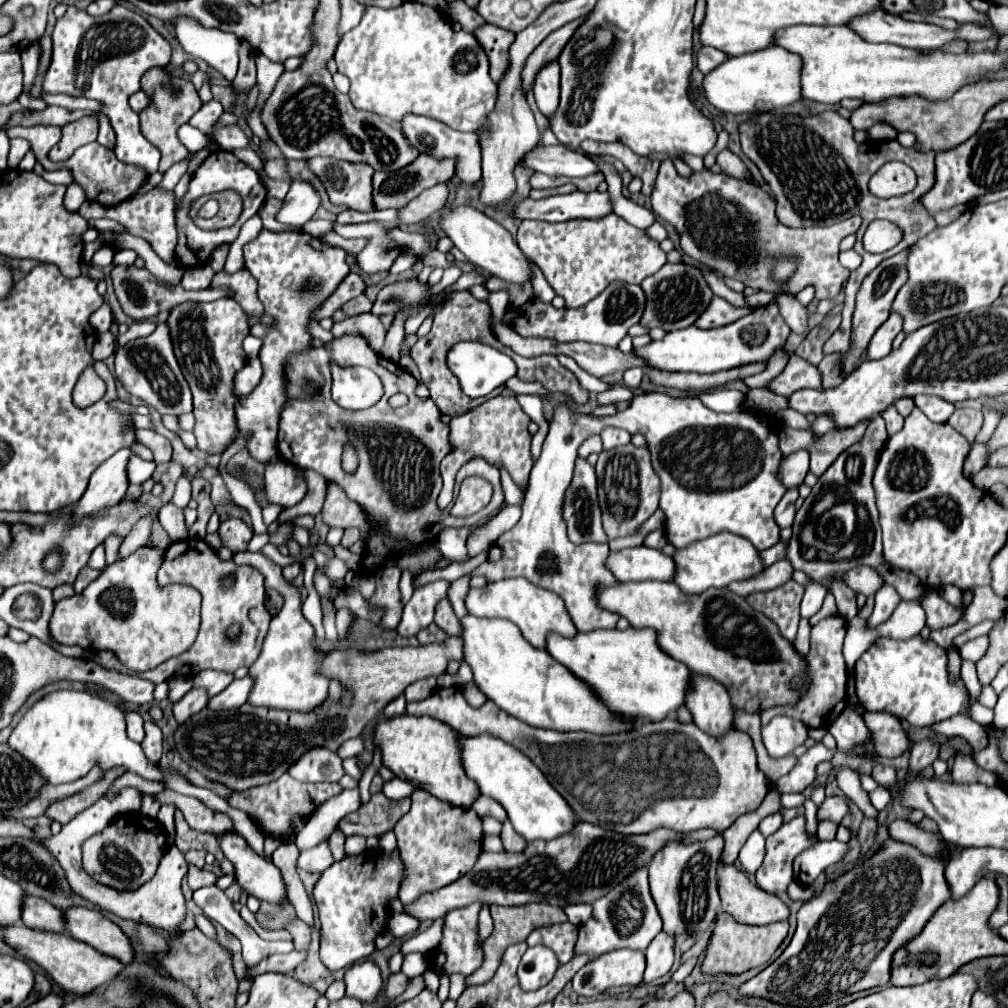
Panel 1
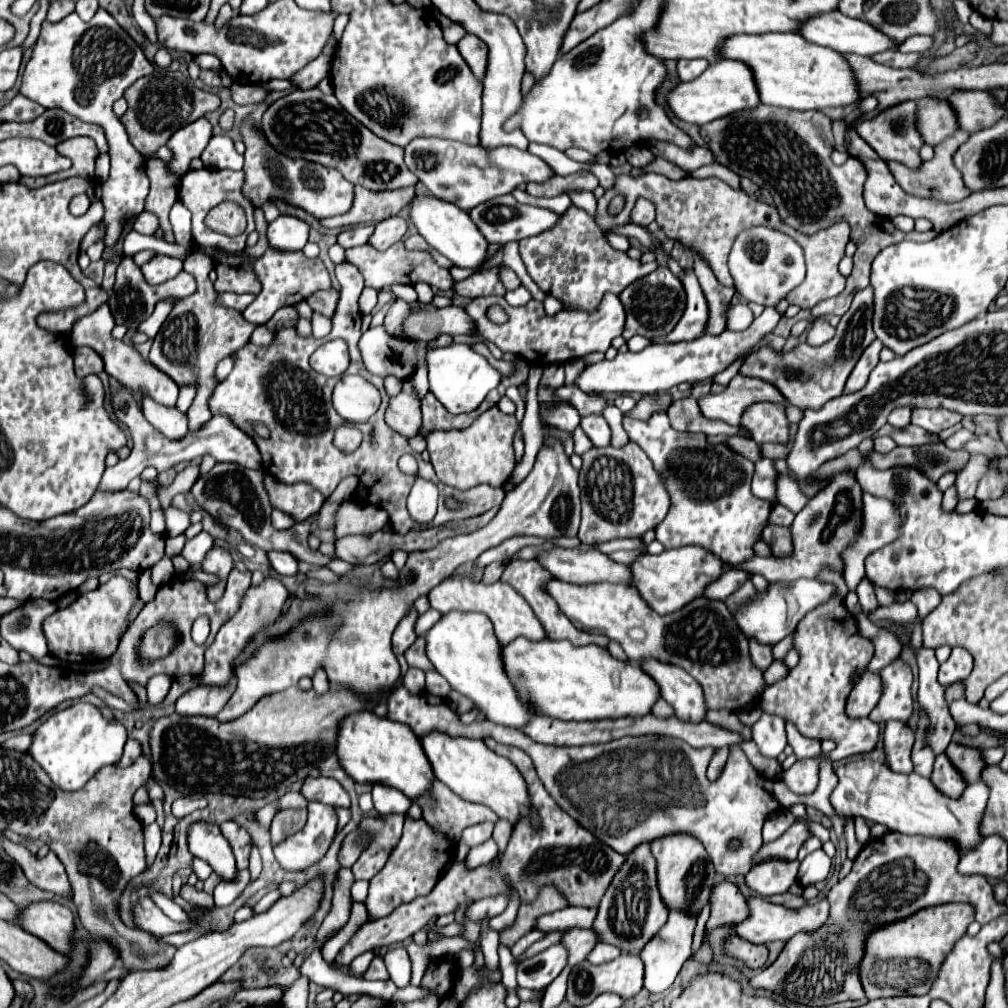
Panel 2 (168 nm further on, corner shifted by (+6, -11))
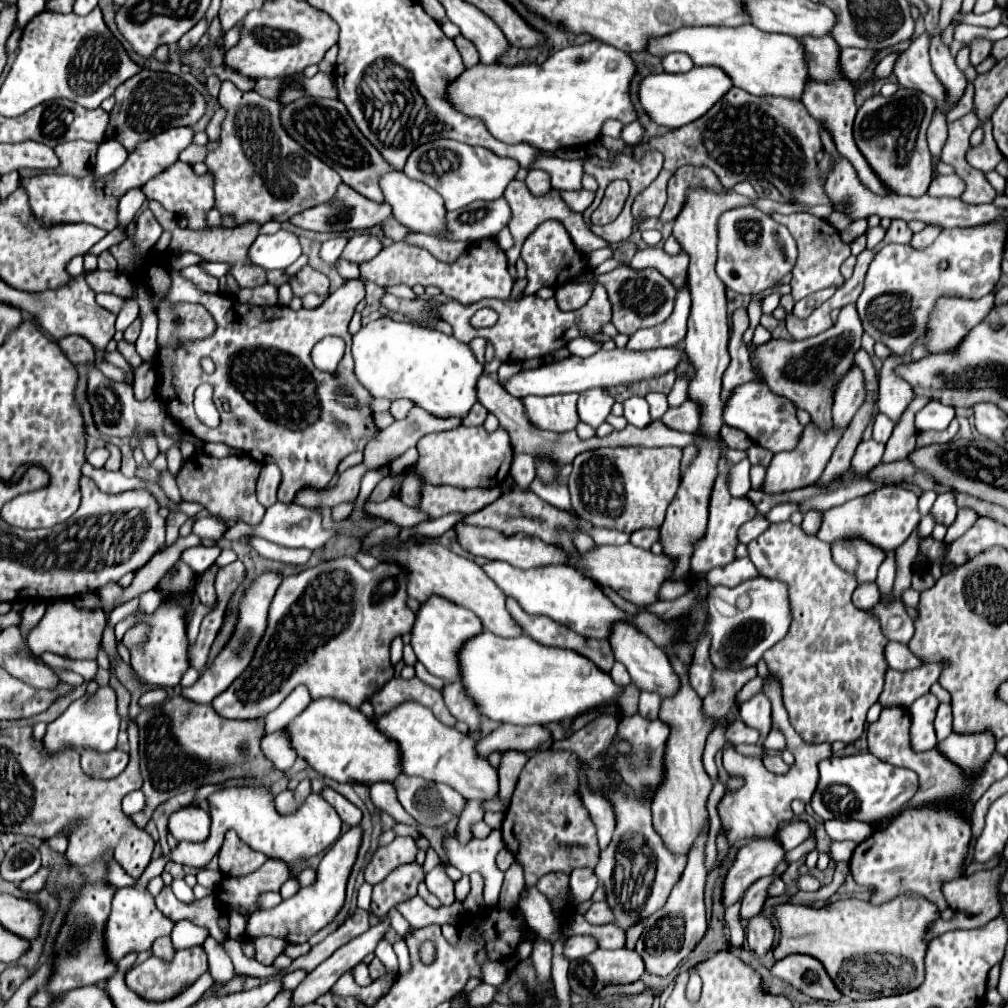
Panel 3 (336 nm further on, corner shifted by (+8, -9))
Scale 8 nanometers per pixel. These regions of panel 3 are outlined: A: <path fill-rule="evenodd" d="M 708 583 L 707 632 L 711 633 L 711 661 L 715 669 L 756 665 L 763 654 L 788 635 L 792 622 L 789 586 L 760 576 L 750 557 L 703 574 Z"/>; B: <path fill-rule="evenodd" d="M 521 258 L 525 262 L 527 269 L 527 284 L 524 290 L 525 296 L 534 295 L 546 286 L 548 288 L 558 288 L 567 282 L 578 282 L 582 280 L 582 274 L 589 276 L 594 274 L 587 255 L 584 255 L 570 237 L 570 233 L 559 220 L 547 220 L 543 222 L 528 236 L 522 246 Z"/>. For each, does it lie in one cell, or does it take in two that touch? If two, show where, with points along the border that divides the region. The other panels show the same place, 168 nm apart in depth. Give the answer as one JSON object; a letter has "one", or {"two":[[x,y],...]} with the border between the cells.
{"A":{"two":[[759,575],[745,579],[732,586],[718,584],[709,587]]},"B":"one"}

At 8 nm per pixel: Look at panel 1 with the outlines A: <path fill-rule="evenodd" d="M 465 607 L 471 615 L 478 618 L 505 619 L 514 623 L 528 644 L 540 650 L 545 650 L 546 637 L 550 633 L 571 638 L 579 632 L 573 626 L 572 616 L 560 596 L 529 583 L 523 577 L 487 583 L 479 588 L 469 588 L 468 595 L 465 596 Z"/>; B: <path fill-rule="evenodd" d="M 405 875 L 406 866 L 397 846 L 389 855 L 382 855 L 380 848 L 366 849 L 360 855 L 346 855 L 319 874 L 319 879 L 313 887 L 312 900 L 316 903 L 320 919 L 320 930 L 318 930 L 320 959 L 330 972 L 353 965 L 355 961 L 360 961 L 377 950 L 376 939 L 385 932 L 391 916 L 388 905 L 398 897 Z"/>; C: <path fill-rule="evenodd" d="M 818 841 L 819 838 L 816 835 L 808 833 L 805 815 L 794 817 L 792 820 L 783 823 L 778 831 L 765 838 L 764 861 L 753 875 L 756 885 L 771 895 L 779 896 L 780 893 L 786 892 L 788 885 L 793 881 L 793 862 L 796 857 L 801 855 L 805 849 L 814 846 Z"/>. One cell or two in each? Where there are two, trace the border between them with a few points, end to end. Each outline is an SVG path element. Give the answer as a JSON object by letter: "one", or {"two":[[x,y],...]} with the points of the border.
{"A":"one","B":"one","C":"one"}

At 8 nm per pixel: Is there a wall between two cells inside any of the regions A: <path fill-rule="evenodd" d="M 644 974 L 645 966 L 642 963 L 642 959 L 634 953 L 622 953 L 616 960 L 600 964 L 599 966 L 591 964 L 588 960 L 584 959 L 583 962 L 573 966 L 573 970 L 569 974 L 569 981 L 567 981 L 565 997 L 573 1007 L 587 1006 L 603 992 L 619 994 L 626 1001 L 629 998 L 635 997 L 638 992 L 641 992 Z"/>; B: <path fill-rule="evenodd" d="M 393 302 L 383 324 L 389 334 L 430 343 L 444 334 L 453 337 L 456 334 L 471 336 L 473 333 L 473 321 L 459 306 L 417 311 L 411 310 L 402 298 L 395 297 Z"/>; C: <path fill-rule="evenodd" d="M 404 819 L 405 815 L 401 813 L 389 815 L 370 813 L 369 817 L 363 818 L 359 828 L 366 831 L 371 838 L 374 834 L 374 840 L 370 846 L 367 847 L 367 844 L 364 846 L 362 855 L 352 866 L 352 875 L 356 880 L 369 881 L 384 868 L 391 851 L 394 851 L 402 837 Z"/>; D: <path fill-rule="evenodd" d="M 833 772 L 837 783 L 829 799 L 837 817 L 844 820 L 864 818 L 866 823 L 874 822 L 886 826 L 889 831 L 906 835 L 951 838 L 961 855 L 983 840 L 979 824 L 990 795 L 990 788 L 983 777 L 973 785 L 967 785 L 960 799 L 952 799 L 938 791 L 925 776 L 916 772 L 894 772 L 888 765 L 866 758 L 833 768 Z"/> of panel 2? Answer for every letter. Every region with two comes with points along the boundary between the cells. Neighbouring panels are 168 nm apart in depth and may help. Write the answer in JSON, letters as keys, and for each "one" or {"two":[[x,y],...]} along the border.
{"A":"one","B":{"two":[[410,309],[403,317],[401,324],[401,329],[406,336]]},"C":"one","D":"one"}

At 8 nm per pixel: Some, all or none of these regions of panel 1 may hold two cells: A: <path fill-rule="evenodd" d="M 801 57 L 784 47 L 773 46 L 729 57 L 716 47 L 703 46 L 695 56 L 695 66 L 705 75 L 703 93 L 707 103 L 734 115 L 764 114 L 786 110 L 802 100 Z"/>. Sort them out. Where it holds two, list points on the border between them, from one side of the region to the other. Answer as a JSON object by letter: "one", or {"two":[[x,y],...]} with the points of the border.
{"A":{"two":[[729,57],[717,66],[705,76]]}}

